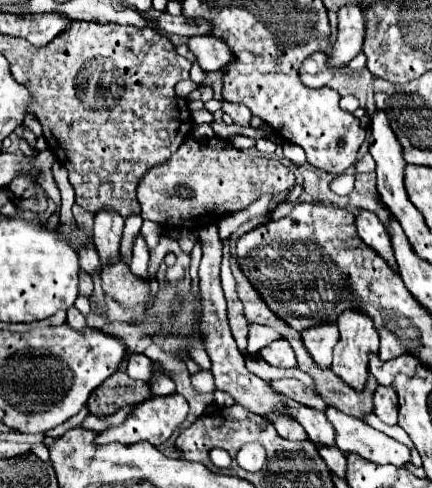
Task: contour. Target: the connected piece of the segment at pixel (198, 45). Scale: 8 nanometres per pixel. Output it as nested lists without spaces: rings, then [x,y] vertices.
[[[190,37],[188,49],[198,59],[198,65],[204,71],[220,71],[232,61],[232,53],[228,45],[218,37]]]

